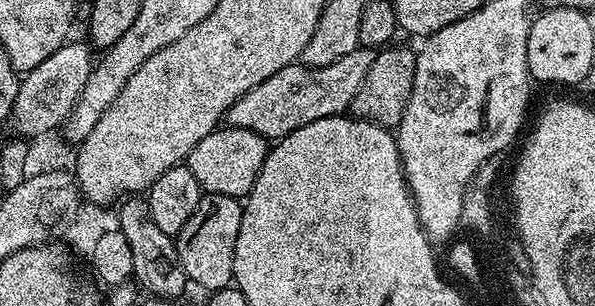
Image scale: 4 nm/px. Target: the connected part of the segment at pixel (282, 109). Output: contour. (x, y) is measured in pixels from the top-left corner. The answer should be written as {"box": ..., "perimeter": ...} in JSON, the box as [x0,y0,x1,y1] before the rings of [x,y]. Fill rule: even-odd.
{"box":[225,46,375,141],"perimeter":[[[359,46],[352,53],[344,53],[340,61],[332,65],[308,67],[305,63],[289,63],[284,69],[272,73],[268,81],[260,81],[256,89],[248,89],[226,110],[225,122],[231,127],[248,129],[267,141],[277,141],[312,121],[324,117],[345,115],[350,111],[352,97],[360,89],[368,69],[372,69],[375,52],[369,47]]]}

